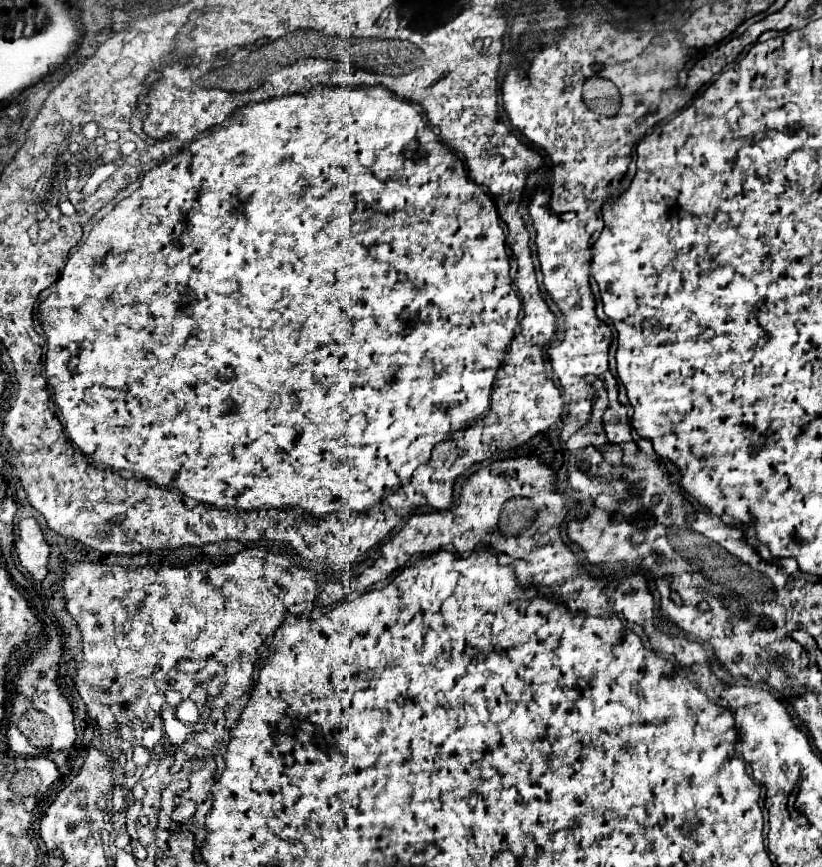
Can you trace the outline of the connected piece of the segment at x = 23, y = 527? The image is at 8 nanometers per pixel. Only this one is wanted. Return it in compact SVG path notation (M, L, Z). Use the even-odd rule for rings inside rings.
M25 517L19 521L19 539L15 543L15 553L33 581L41 583L47 575L49 543L45 541L35 517Z

